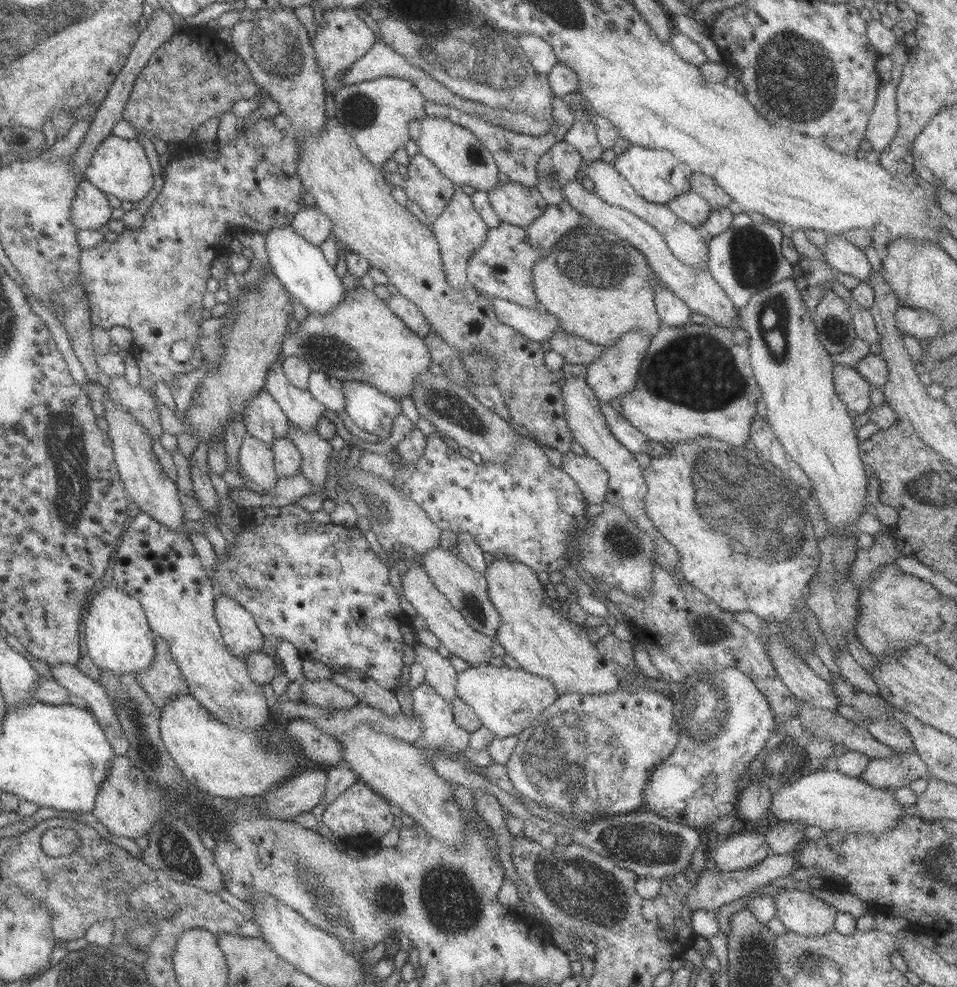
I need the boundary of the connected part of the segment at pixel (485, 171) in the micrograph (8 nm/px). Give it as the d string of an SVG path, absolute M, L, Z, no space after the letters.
M434 116L408 122L410 138L418 145L423 154L440 172L455 185L473 186L477 191L495 189L498 181L498 167L492 153L483 142L466 128L450 122L448 118Z

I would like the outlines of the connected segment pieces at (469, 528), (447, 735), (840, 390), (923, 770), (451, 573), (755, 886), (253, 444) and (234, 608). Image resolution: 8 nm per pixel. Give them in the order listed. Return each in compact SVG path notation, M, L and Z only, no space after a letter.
M526 434L517 442L513 456L514 462L502 463L502 466L488 461L475 464L470 457L465 458L458 450L446 445L441 435L430 437L418 461L399 458L401 464L397 464L396 477L388 484L416 502L442 531L468 534L486 554L523 562L536 573L561 571L570 565L571 560L566 555L570 530L585 522L587 502L576 482L548 460L542 444L532 436Z
M419 685L413 691L413 714L422 723L421 737L414 743L419 749L452 746L461 752L470 744L470 731L454 722L452 704L446 702L430 685Z
M834 363L833 383L839 399L845 402L848 414L853 419L870 410L874 386L856 369Z
M898 752L896 757L871 758L861 779L874 788L908 786L913 780L929 777L927 764L914 752Z
M436 547L425 552L422 558L422 567L430 577L435 587L444 597L448 598L451 606L467 620L467 623L478 632L486 636L496 636L501 620L498 611L488 597L488 585L485 576L475 568L468 566L459 555L450 550Z
M796 851L786 854L774 854L771 852L762 862L742 870L712 873L705 869L694 885L693 891L688 895L687 903L691 906L693 912L700 909L716 911L721 906L730 904L739 898L741 899L746 894L759 890L763 886L768 886L772 880L776 880L780 876L782 878L791 878L793 872L799 867L798 852Z
M255 436L244 437L240 450L240 465L244 474L264 490L272 491L279 480L274 463L274 451Z
M225 595L216 600L214 607L214 615L228 650L241 657L250 651L262 650L263 632L260 632L255 618L247 609Z

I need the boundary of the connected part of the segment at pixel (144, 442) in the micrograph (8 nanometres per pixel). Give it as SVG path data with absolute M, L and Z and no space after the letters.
M109 392L104 397L103 405L106 409L107 433L111 438L117 470L129 498L145 514L152 515L152 518L155 518L160 524L172 528L178 534L184 534L190 540L190 531L184 530L184 510L178 498L179 488L177 488L176 482L165 474L160 462L158 462L153 451L152 435L125 406L114 402Z

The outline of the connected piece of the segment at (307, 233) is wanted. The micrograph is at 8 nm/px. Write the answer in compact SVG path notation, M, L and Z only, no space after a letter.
M304 205L295 214L291 225L301 237L319 247L333 232L333 224L328 215L309 205Z

